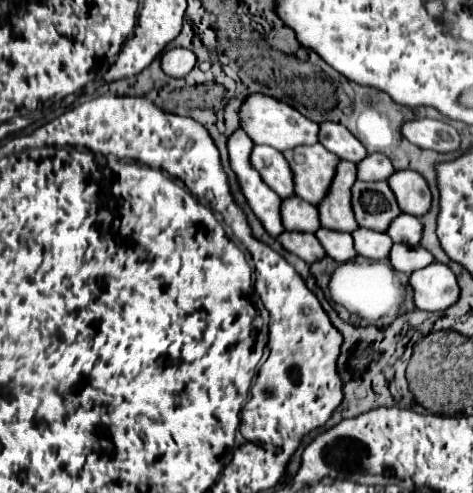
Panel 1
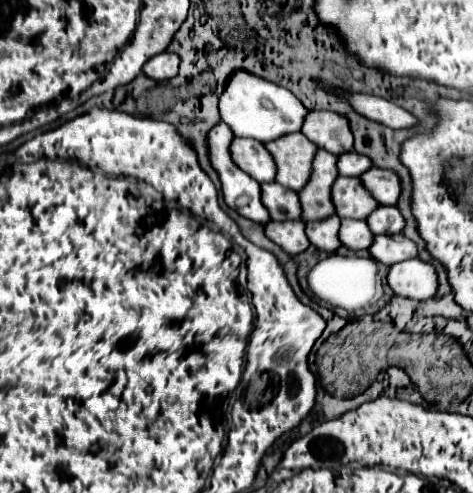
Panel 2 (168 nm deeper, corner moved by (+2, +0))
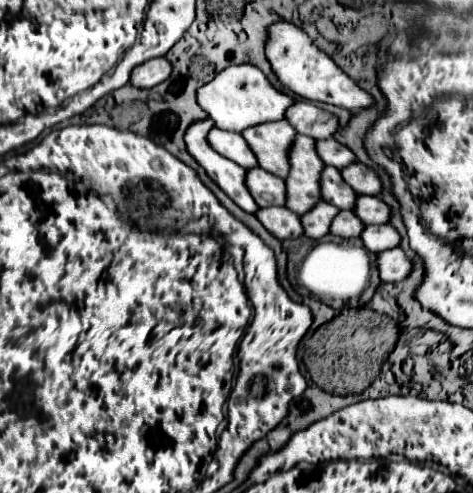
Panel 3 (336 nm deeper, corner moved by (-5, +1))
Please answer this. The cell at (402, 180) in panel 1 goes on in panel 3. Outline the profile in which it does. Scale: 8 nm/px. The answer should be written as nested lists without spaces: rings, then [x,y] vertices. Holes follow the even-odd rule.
[[[353,162],[347,168],[341,168],[341,176],[357,194],[377,196],[381,192],[379,176],[371,168],[367,168],[359,162]]]

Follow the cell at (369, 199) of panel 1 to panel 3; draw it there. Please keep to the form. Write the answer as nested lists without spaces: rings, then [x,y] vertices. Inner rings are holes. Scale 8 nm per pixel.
[[[323,168],[323,176],[319,176],[319,186],[323,190],[323,200],[341,208],[341,210],[353,210],[355,206],[355,190],[351,190],[337,168]]]

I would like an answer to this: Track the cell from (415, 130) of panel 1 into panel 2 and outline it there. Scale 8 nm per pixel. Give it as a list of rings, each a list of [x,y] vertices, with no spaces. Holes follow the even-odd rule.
[[[348,95],[346,97],[350,101],[350,105],[362,113],[364,117],[382,123],[390,129],[414,129],[418,125],[416,117],[412,113],[408,113],[406,109],[382,99],[382,97],[374,97],[374,95]]]

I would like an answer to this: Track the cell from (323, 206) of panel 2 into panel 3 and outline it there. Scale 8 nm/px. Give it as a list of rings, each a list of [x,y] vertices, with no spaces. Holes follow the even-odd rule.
[[[303,134],[295,136],[295,144],[291,146],[291,172],[285,178],[287,208],[291,212],[301,216],[321,200],[319,174],[323,166],[315,152],[315,140]]]

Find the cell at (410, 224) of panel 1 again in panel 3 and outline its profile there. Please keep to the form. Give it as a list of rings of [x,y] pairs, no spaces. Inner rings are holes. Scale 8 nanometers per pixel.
[[[357,196],[355,208],[353,208],[355,216],[359,216],[359,220],[363,220],[363,224],[385,224],[389,220],[389,206],[379,200],[377,196]]]

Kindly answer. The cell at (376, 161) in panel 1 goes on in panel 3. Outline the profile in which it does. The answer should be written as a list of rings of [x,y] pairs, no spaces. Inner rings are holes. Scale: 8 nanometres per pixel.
[[[327,138],[327,140],[315,140],[315,150],[319,152],[319,158],[329,164],[329,166],[335,166],[335,168],[345,168],[349,166],[351,162],[355,162],[355,156],[349,148],[345,148],[343,144],[335,142],[333,138]]]

